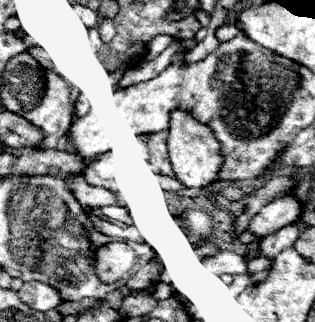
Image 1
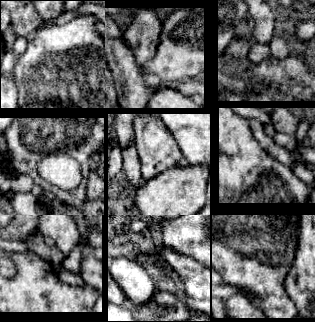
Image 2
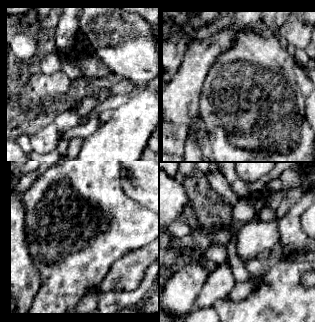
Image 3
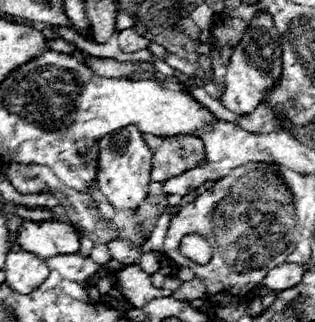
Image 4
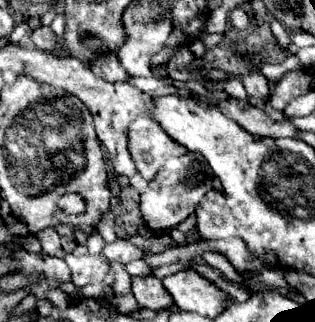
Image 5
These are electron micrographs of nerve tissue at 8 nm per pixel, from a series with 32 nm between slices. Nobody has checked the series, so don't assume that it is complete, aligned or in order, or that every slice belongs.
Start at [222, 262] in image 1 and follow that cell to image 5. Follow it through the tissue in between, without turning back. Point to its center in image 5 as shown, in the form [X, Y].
[87, 270]

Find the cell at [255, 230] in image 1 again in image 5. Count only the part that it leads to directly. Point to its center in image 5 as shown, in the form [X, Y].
[191, 292]

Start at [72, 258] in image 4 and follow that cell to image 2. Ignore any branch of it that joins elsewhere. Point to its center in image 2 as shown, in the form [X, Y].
[93, 272]

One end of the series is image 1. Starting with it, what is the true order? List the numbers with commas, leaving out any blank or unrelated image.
1, 2, 3, 4, 5

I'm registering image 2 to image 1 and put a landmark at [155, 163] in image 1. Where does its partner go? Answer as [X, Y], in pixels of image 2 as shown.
[149, 158]

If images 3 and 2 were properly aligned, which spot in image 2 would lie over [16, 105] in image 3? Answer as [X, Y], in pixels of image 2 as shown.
[312, 90]

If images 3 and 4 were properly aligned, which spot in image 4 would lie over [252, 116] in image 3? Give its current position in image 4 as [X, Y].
[247, 218]

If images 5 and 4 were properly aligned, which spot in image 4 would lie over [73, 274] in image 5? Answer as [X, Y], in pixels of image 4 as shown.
[148, 302]

